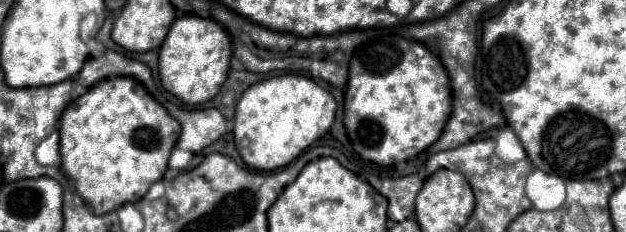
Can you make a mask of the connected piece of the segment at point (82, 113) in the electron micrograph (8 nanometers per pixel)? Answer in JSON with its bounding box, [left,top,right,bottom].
[59,77,181,215]

